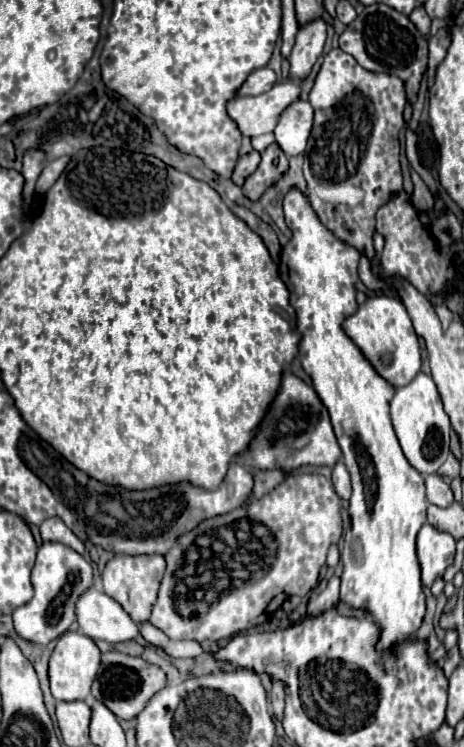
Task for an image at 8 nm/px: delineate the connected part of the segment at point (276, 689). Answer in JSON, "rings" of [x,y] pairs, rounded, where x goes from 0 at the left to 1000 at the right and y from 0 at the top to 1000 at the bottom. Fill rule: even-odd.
{"rings":[[[591,910],[591,913],[586,913],[586,924],[582,924],[582,945],[586,945],[586,953],[595,956],[595,961],[608,961],[612,934],[616,934],[612,916],[608,916],[603,910]]]}

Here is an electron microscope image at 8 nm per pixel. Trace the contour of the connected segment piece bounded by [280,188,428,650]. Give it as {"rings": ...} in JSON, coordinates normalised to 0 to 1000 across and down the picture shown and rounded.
{"rings":[[[625,252],[608,268],[608,278],[612,278],[612,295],[616,300],[625,303],[629,308],[629,321],[621,324],[621,329],[608,335],[603,340],[603,369],[612,375],[612,380],[621,383],[625,388],[625,404],[629,410],[638,412],[638,420],[642,420],[642,439],[647,439],[647,447],[651,447],[651,455],[647,455],[647,485],[651,485],[651,493],[659,495],[659,501],[672,506],[672,514],[677,514],[677,522],[685,527],[685,533],[694,535],[694,541],[703,544],[707,554],[711,554],[711,562],[716,562],[716,570],[720,570],[720,581],[728,586],[728,594],[733,594],[733,602],[737,602],[737,613],[741,613],[741,621],[750,624],[750,632],[759,637],[759,667],[754,667],[754,712],[759,712],[759,726],[746,728],[741,726],[741,734],[737,734],[737,755],[741,755],[741,766],[737,766],[737,779],[733,779],[733,803],[746,806],[750,811],[759,814],[780,814],[780,817],[793,817],[802,825],[806,825],[806,833],[819,838],[819,857],[815,857],[815,867],[819,870],[832,870],[841,867],[845,862],[862,859],[862,857],[875,857],[879,851],[888,851],[905,835],[909,835],[909,827],[914,827],[914,819],[918,819],[918,801],[914,801],[914,793],[909,793],[909,779],[905,779],[905,758],[901,758],[901,747],[897,747],[897,715],[905,710],[905,704],[918,699],[918,661],[914,661],[914,637],[905,632],[897,632],[879,616],[871,613],[866,608],[866,600],[853,589],[853,581],[849,581],[849,573],[845,573],[845,565],[841,565],[841,535],[849,530],[849,517],[828,509],[823,503],[815,503],[815,498],[806,498],[806,490],[789,482],[789,477],[780,474],[780,469],[754,455],[754,450],[746,450],[741,439],[737,439],[737,431],[759,423],[767,415],[772,415],[772,407],[767,407],[767,378],[772,378],[772,348],[776,348],[776,337],[754,329],[754,327],[737,327],[737,321],[728,321],[720,316],[720,311],[711,311],[690,295],[685,295],[685,286],[677,284],[677,278],[668,278],[668,268],[655,257],[647,257],[642,252]]]}

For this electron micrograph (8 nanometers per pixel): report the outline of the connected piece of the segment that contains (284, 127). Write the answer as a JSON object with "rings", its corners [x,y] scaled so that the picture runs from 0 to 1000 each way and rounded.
{"rings":[[[638,134],[608,150],[591,171],[595,190],[616,209],[651,206],[672,174],[672,142],[659,134]]]}

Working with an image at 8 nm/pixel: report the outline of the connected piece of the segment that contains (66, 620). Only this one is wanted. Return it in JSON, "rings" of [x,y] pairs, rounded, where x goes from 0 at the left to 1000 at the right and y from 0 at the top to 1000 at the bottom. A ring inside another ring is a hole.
{"rings":[[[95,726],[82,736],[78,758],[69,763],[69,782],[73,782],[73,798],[60,809],[30,817],[30,841],[34,846],[65,859],[78,862],[103,862],[134,851],[155,833],[164,833],[159,811],[168,806],[168,798],[198,787],[203,766],[198,755],[168,739],[159,739],[142,728],[125,726]]]}

